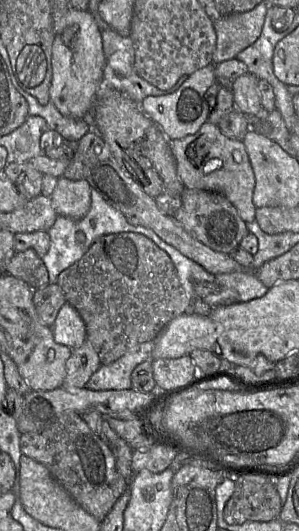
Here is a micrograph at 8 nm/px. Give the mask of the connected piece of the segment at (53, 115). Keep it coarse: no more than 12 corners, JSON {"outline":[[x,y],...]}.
{"outline":[[28,92],[29,114],[44,118],[66,142],[94,129],[89,117],[66,117],[51,100],[41,105]]}

